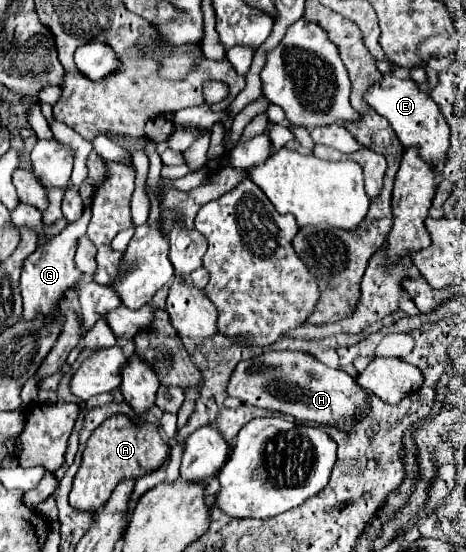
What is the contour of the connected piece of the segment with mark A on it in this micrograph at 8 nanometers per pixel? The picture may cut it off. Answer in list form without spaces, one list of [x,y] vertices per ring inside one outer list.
[[[114,415],[96,427],[86,443],[82,463],[70,491],[70,505],[76,511],[94,513],[102,509],[116,483],[122,479],[140,479],[162,467],[166,459],[168,443],[160,437],[160,429],[154,425],[136,425],[126,415]]]

